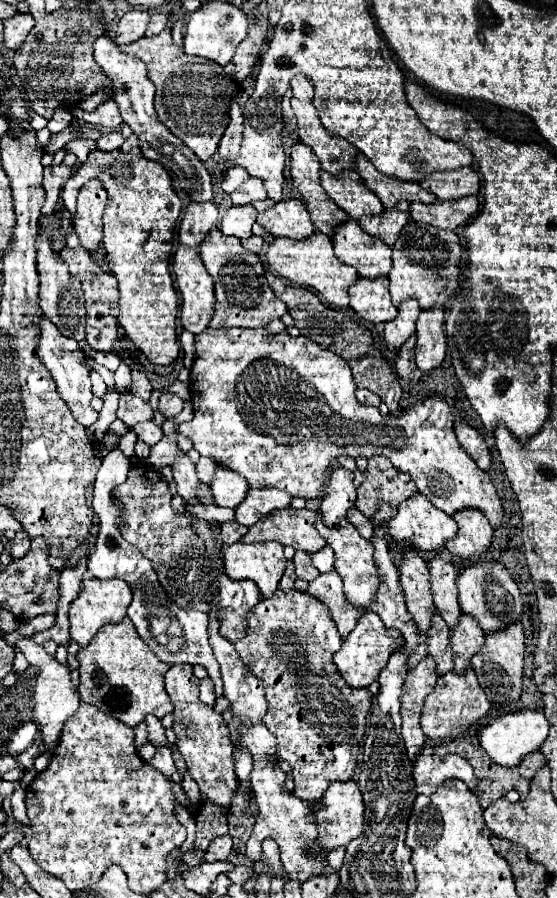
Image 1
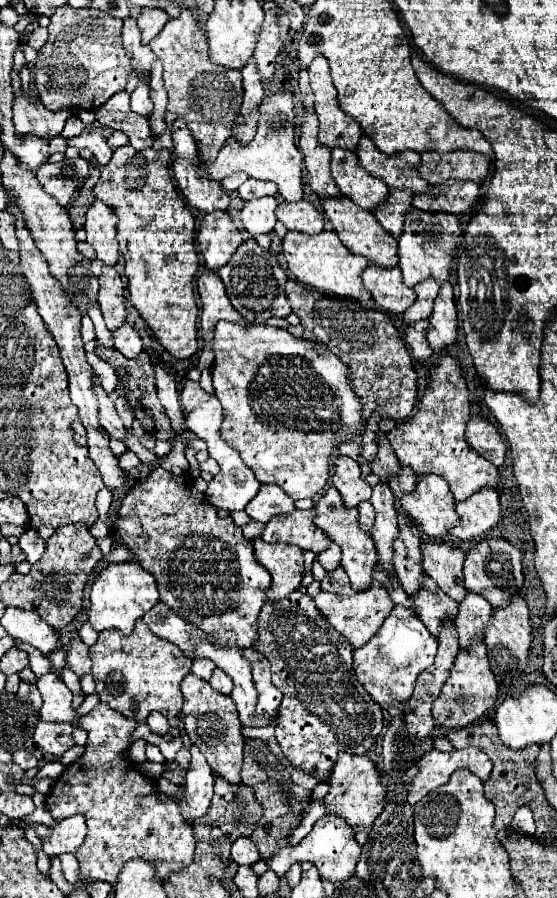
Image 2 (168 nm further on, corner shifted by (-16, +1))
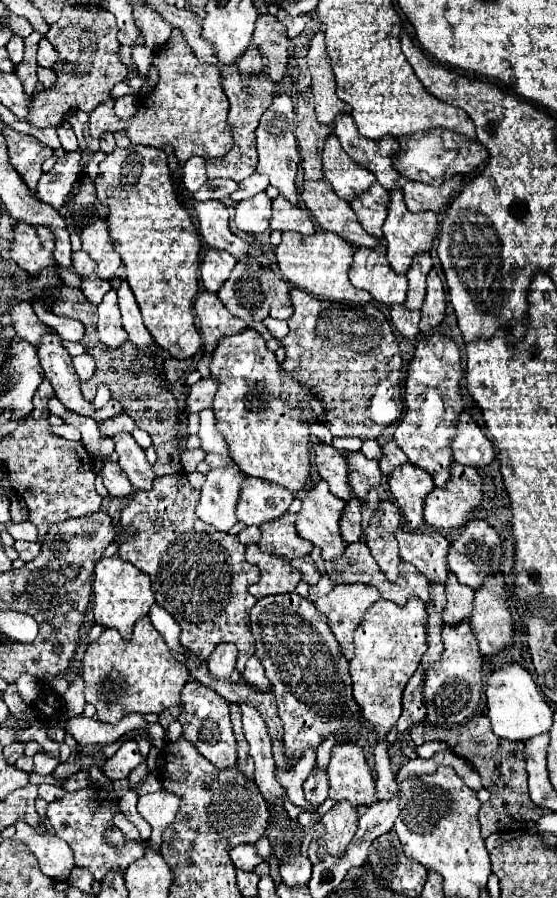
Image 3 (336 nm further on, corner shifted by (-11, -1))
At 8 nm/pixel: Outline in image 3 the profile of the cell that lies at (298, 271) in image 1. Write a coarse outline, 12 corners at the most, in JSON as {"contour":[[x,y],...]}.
{"contour":[[285,231],[285,279],[317,299],[371,301],[349,281],[353,247],[331,231]]}

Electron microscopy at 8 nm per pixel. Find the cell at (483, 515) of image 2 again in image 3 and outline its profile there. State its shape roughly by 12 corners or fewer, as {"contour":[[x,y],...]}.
{"contour":[[451,465],[451,481],[425,499],[437,531],[461,529],[483,501],[475,467]]}

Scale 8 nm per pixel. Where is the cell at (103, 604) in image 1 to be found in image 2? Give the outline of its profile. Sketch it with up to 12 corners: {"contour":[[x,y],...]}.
{"contour":[[136,561],[110,563],[90,593],[96,631],[132,633],[160,601]]}

